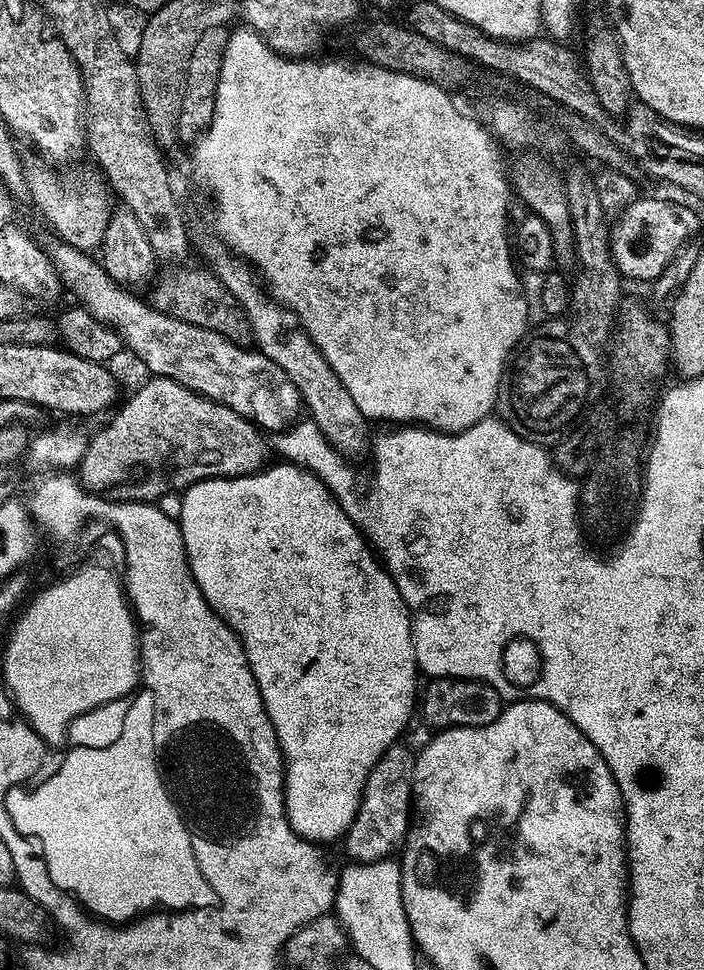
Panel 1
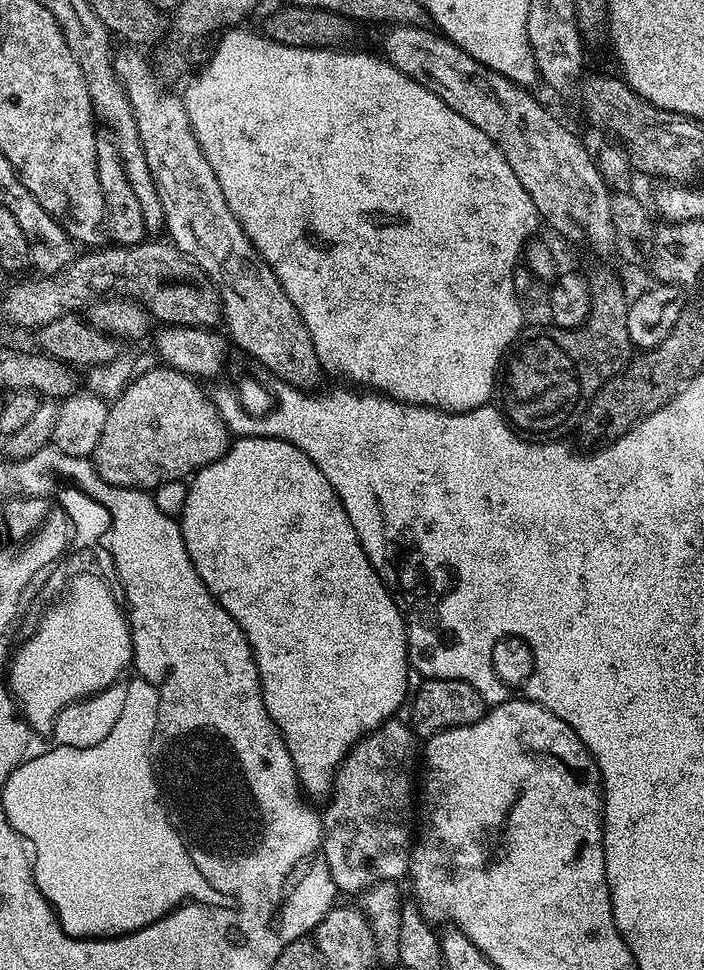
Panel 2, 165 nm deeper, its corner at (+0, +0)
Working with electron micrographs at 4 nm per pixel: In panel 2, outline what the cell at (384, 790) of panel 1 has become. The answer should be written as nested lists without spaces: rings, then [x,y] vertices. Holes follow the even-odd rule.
[[[400,718],[387,720],[379,728],[369,732],[349,750],[344,756],[344,761],[337,768],[335,776],[332,777],[330,795],[327,797],[327,800],[329,799],[328,805],[322,808],[322,823],[324,825],[322,851],[324,860],[328,863],[328,878],[336,884],[341,893],[360,892],[360,894],[364,894],[379,884],[400,882],[403,876],[405,879],[409,875],[408,863],[412,860],[412,845],[414,843],[414,832],[412,836],[412,787],[416,784],[416,756],[418,760],[418,744],[416,748],[416,743],[418,743],[418,737],[405,721],[403,724]]]

